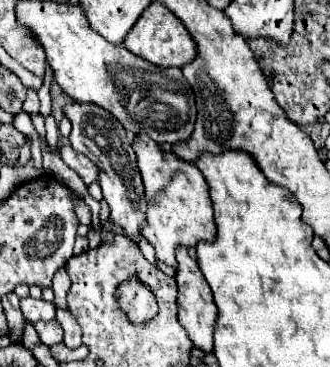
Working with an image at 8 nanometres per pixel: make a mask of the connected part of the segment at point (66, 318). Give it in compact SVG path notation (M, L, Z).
M57 307L55 319L61 323L61 327L63 327L63 331L65 331L63 343L65 343L67 347L71 347L71 349L77 349L77 347L81 345L81 327L79 327L77 319L69 313L69 309L61 309L61 307Z

